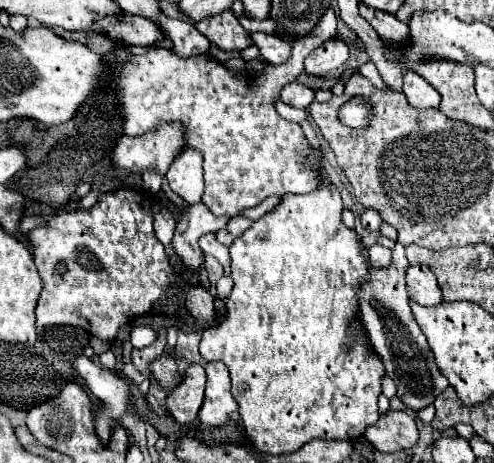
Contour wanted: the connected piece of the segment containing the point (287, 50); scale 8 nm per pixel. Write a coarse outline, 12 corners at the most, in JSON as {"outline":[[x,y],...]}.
{"outline":[[254,32],[260,56],[278,66],[292,56],[292,46],[280,36]]}

